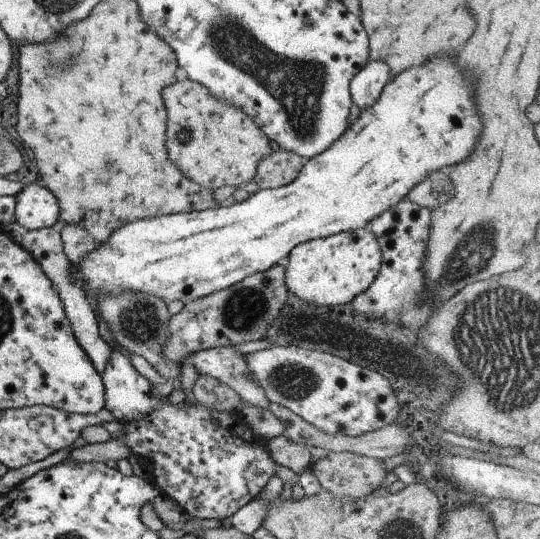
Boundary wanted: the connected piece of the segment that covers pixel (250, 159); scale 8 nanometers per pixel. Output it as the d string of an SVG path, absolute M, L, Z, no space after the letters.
M190 78L168 86L162 98L168 110L168 156L188 180L200 186L212 191L220 186L244 186L255 178L260 160L273 153L268 136L246 112L216 100L208 88Z

